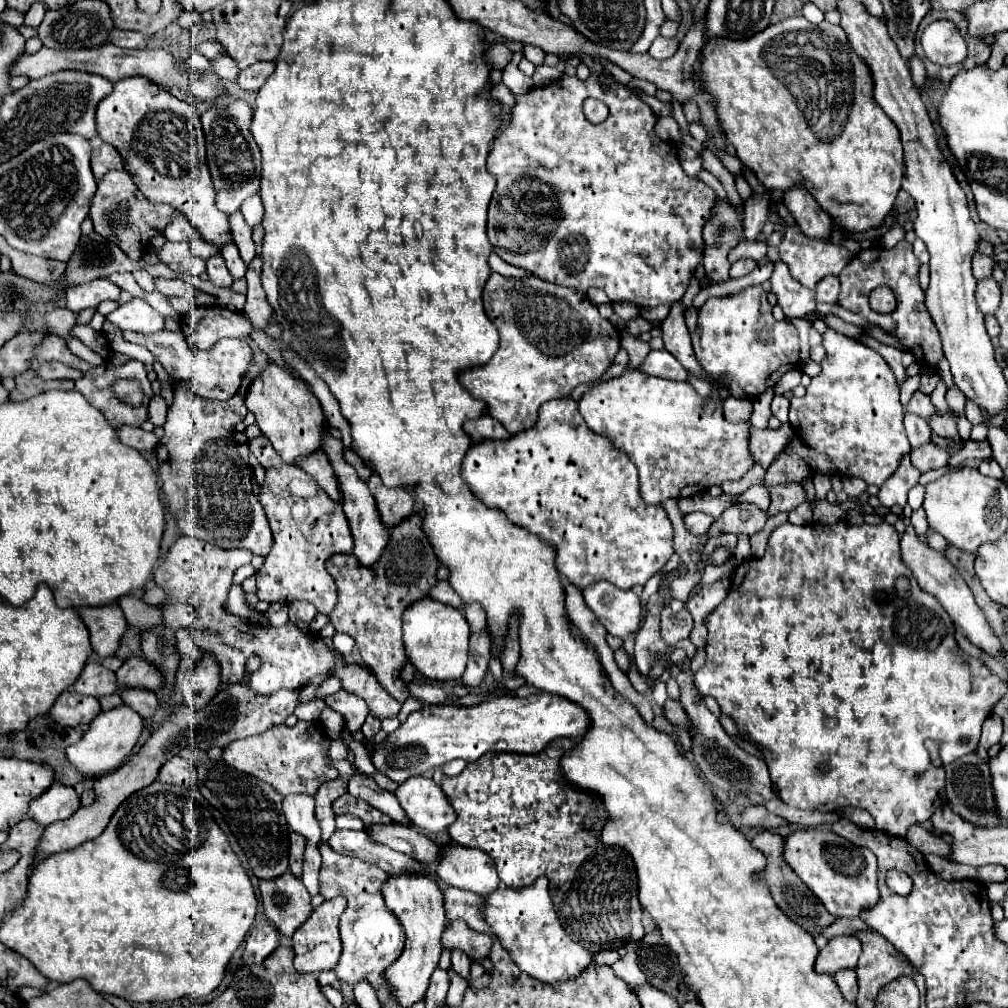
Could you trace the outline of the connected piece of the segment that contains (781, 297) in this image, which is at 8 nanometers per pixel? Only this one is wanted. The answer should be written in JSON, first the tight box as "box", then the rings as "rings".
{"box":[769,261,815,319],"rings":[[[783,261],[773,263],[773,275],[769,281],[771,291],[777,297],[777,305],[781,305],[783,313],[789,319],[815,311],[815,291],[801,287],[801,283],[789,275],[789,267],[785,267]]]}

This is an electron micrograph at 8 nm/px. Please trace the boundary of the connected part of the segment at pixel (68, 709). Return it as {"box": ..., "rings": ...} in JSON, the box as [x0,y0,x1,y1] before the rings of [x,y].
{"box":[51,691,101,727],"rings":[[[63,691],[51,707],[51,717],[63,727],[79,727],[81,723],[91,723],[101,711],[99,699],[77,695],[75,691]]]}

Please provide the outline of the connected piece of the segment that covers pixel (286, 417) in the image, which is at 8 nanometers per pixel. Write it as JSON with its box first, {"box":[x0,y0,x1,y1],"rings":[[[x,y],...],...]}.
{"box":[245,363,327,463],"rings":[[[271,363],[263,375],[251,383],[245,395],[245,405],[255,415],[261,435],[271,441],[275,451],[279,451],[283,463],[295,463],[297,457],[323,449],[323,441],[327,437],[325,411],[317,397],[307,389],[307,383],[295,379],[289,371]]]}

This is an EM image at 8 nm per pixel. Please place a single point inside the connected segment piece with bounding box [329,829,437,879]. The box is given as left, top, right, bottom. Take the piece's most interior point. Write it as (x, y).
(357, 844)

